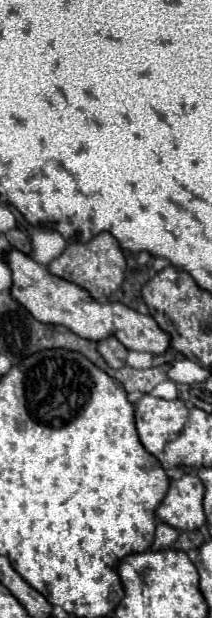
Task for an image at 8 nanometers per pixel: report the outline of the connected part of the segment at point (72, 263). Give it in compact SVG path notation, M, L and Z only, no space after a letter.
M102 232L86 244L68 244L66 250L62 252L62 256L58 260L50 262L48 270L50 270L50 274L54 274L58 278L64 278L68 282L82 286L94 300L100 300L100 298L114 294L120 288L120 284L124 280L126 260L118 246L118 240L110 232Z

